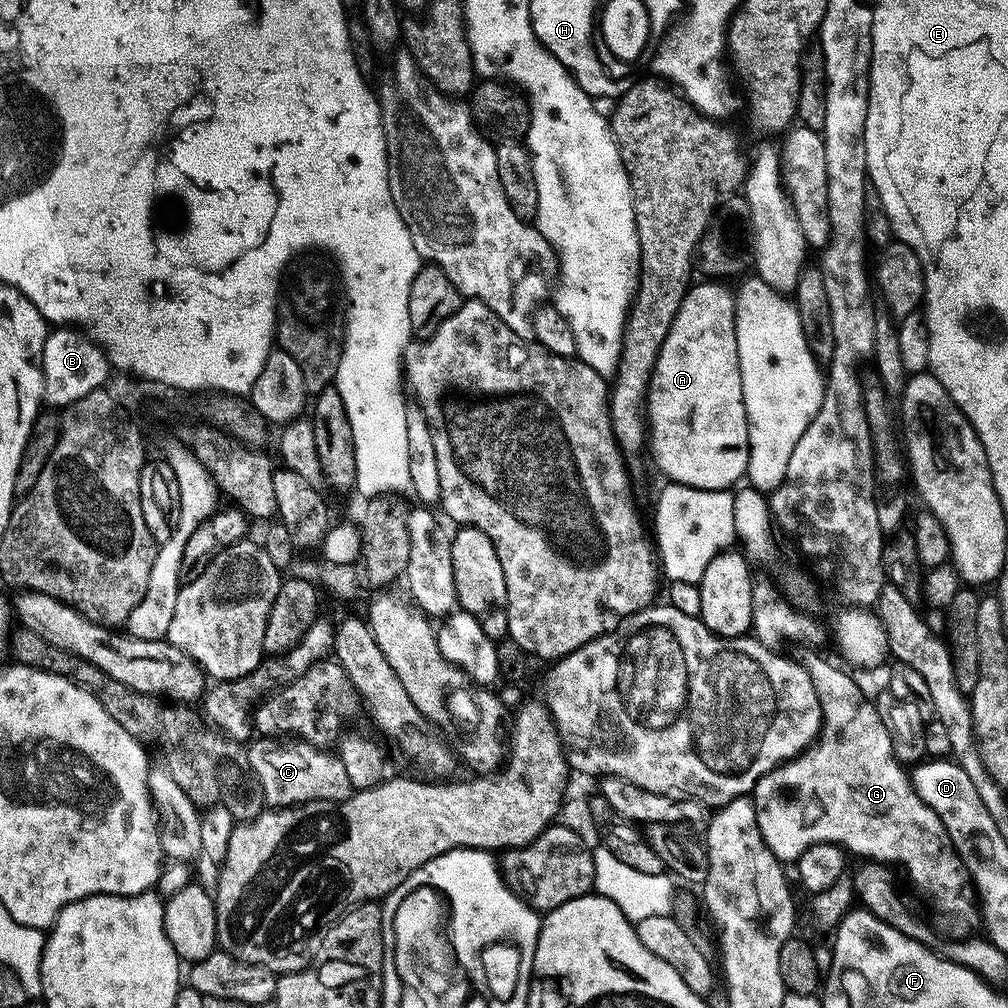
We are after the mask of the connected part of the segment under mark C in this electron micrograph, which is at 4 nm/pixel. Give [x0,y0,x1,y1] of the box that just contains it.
[246,738,354,808]

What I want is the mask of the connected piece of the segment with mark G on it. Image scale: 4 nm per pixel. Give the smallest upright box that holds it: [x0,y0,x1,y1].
[755,651,982,937]

